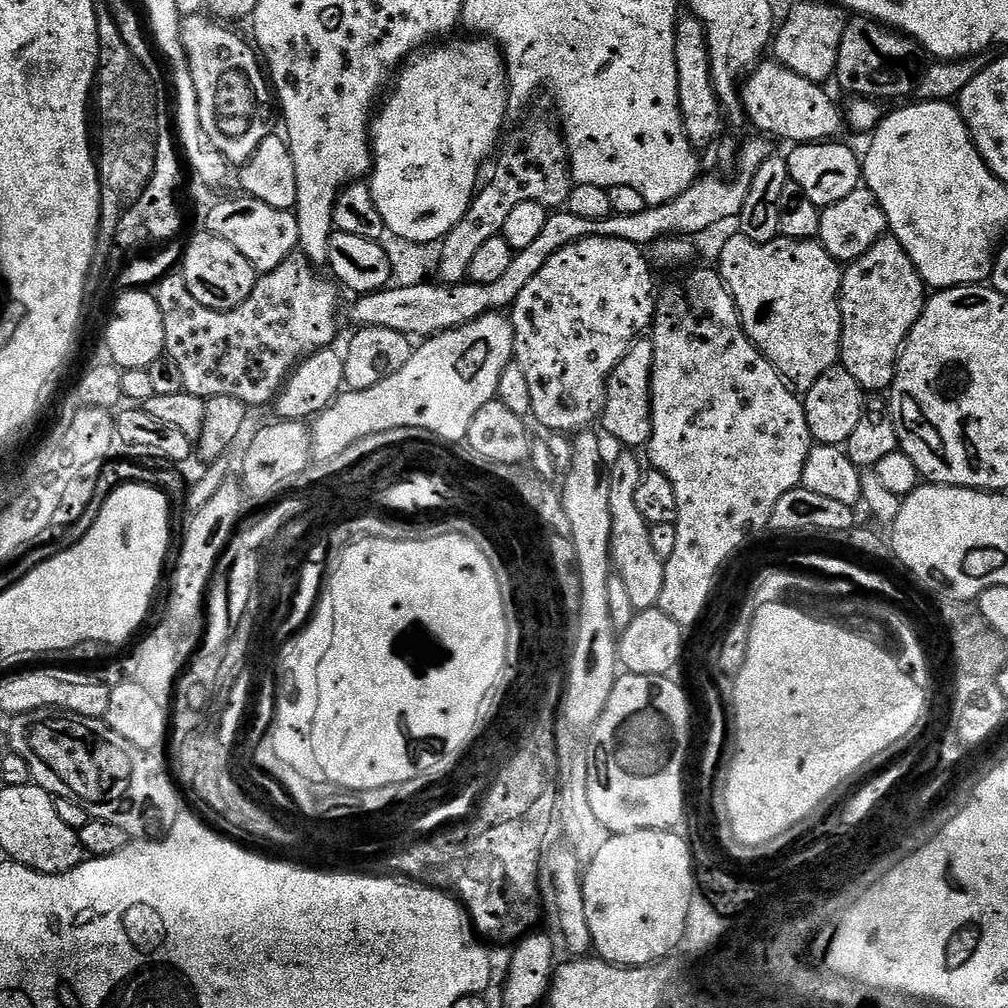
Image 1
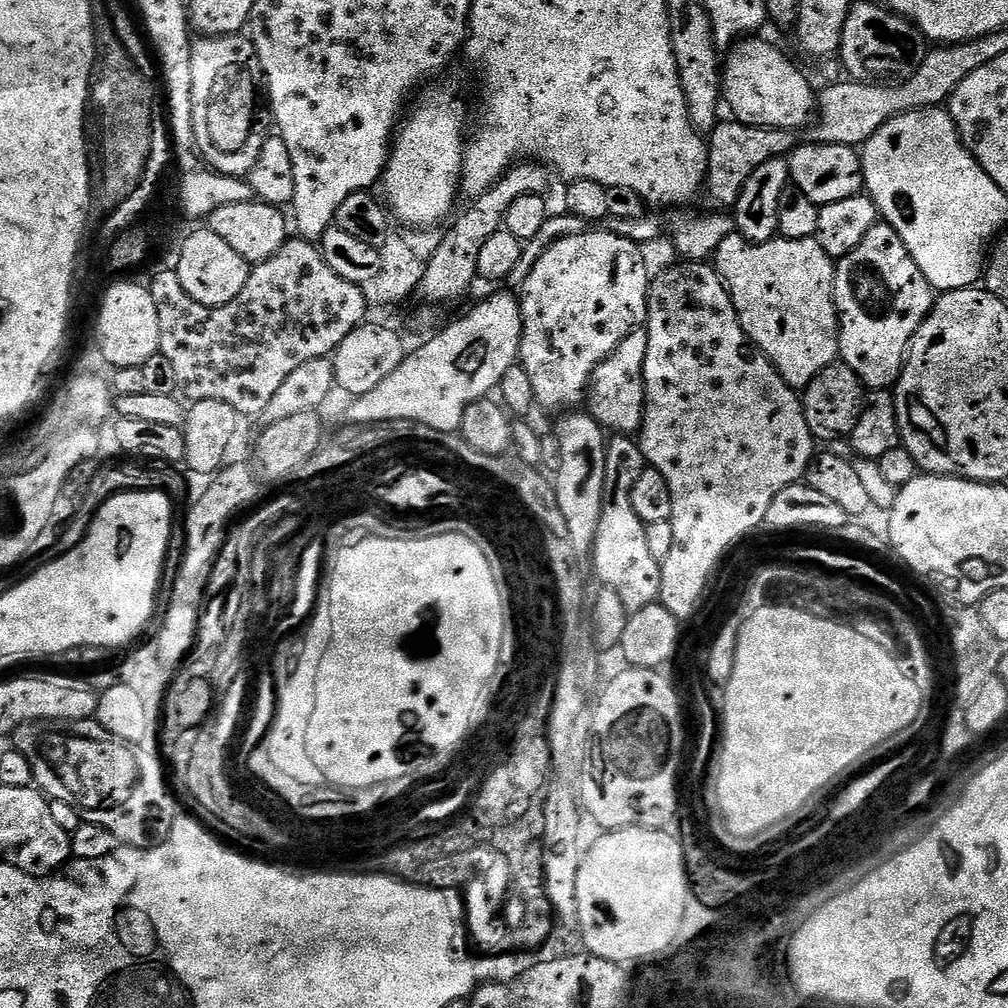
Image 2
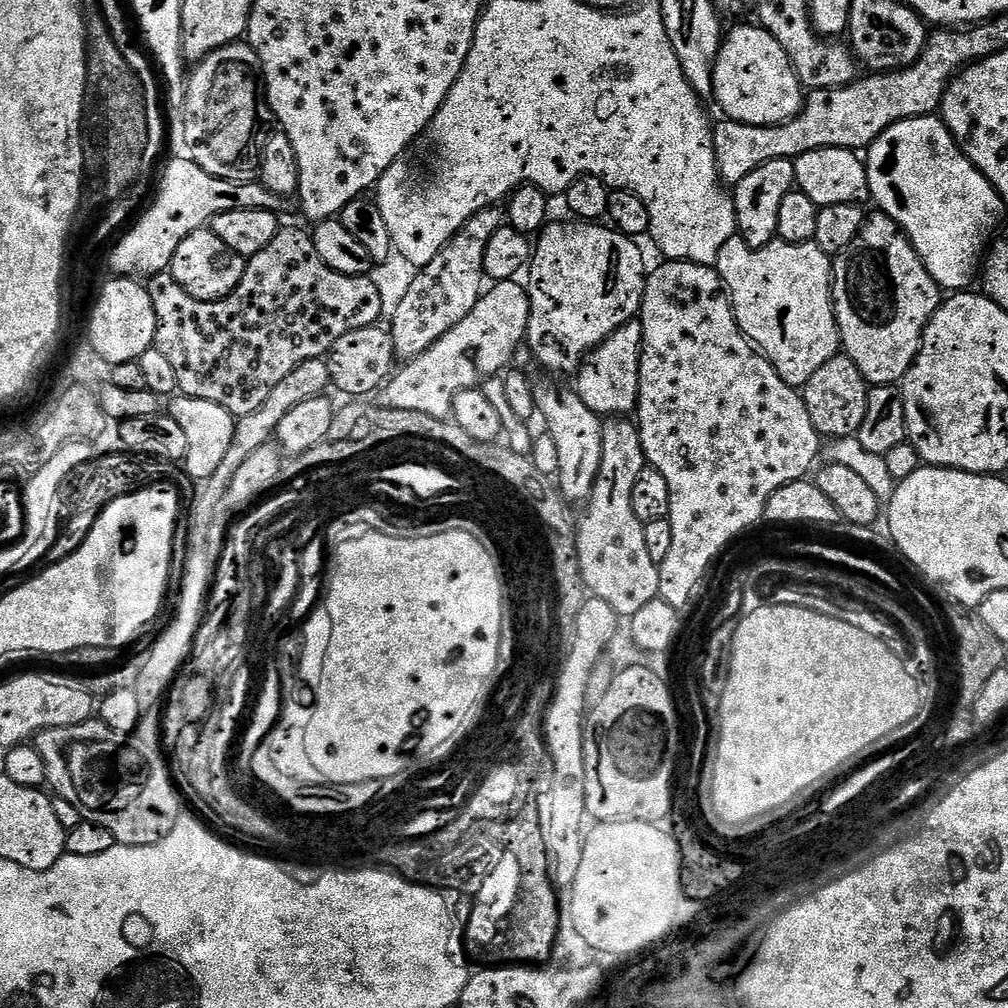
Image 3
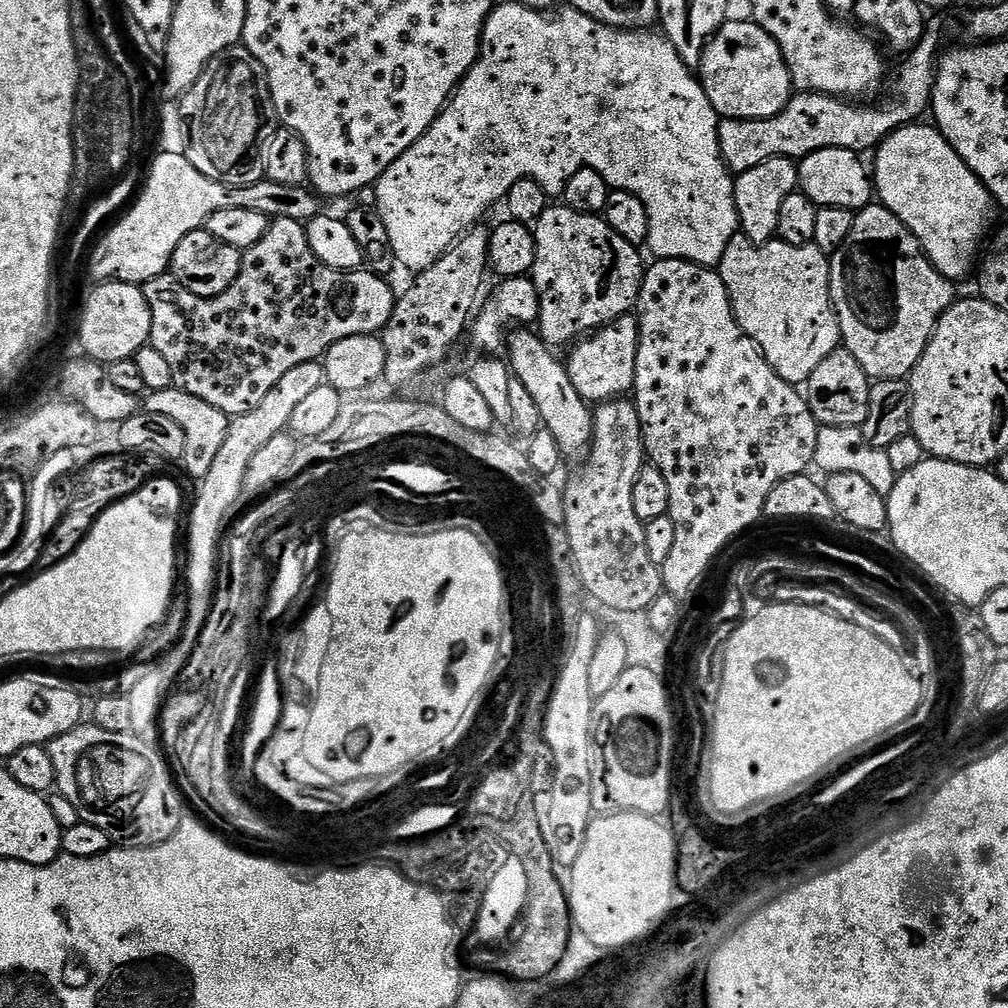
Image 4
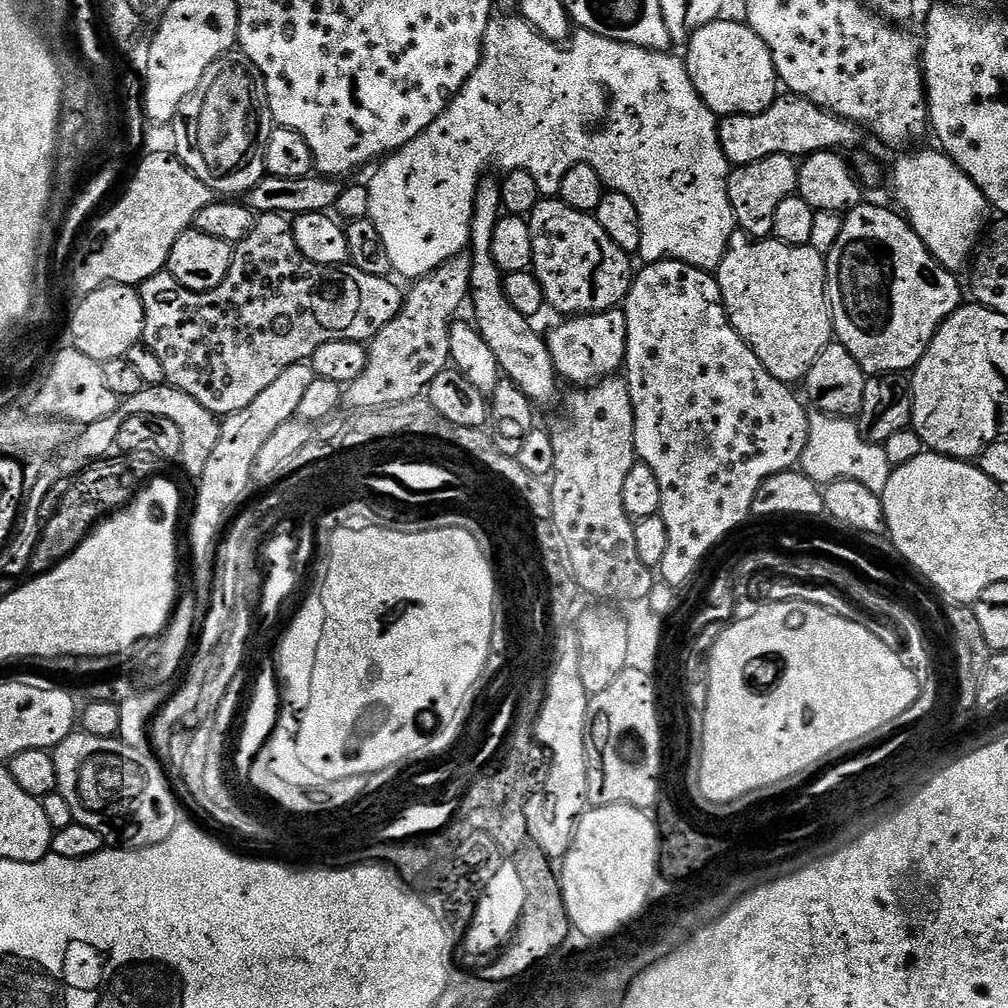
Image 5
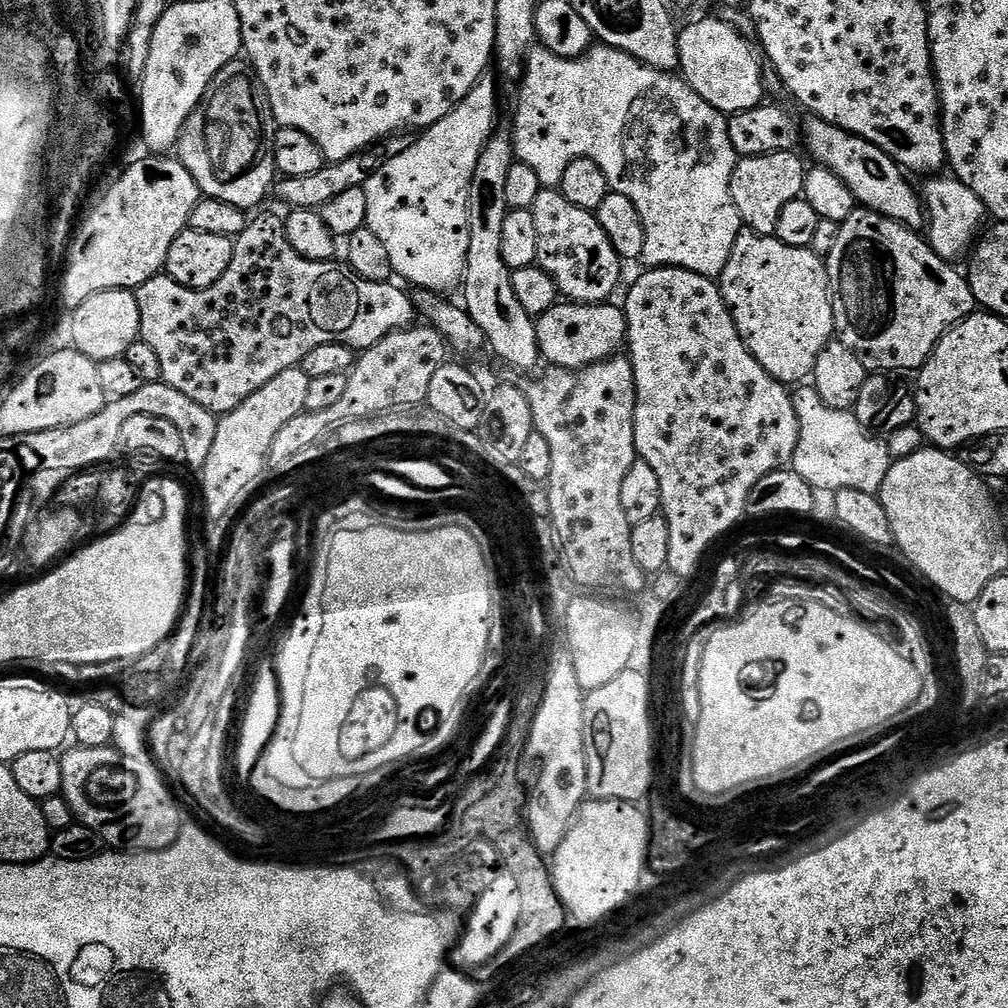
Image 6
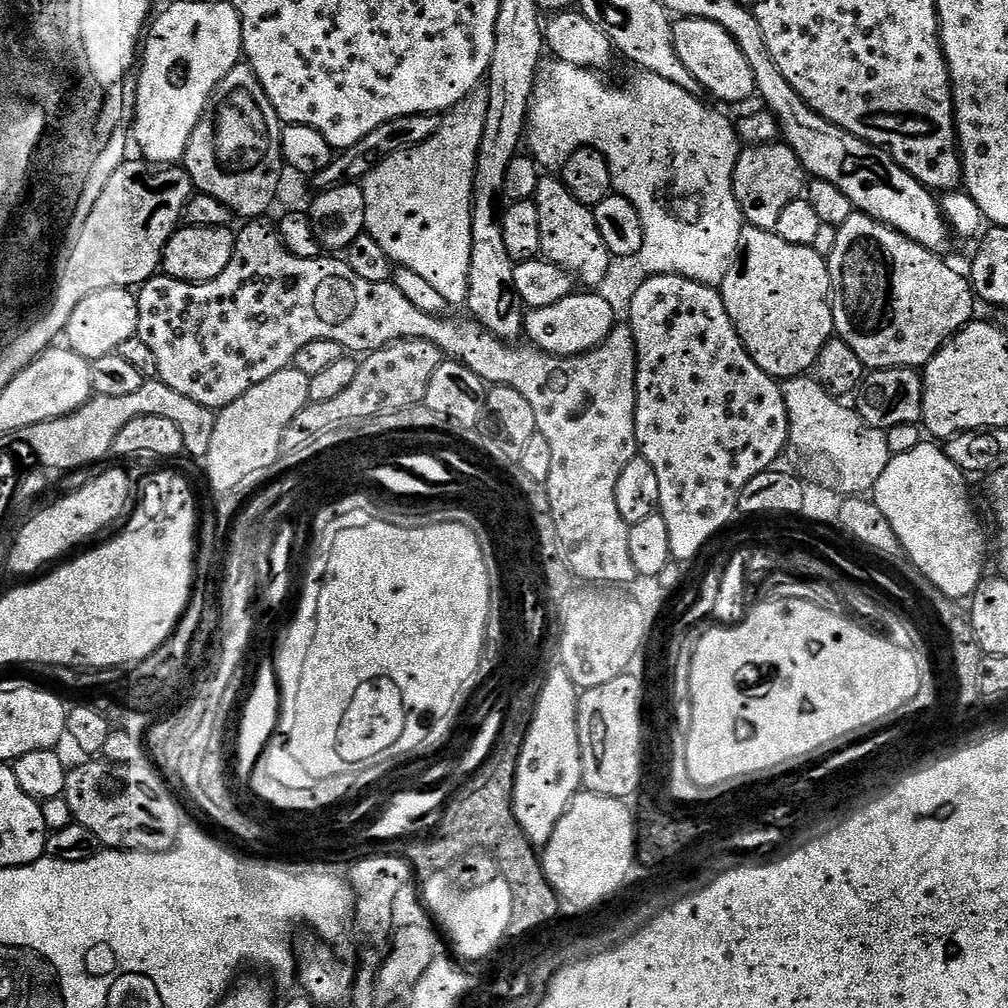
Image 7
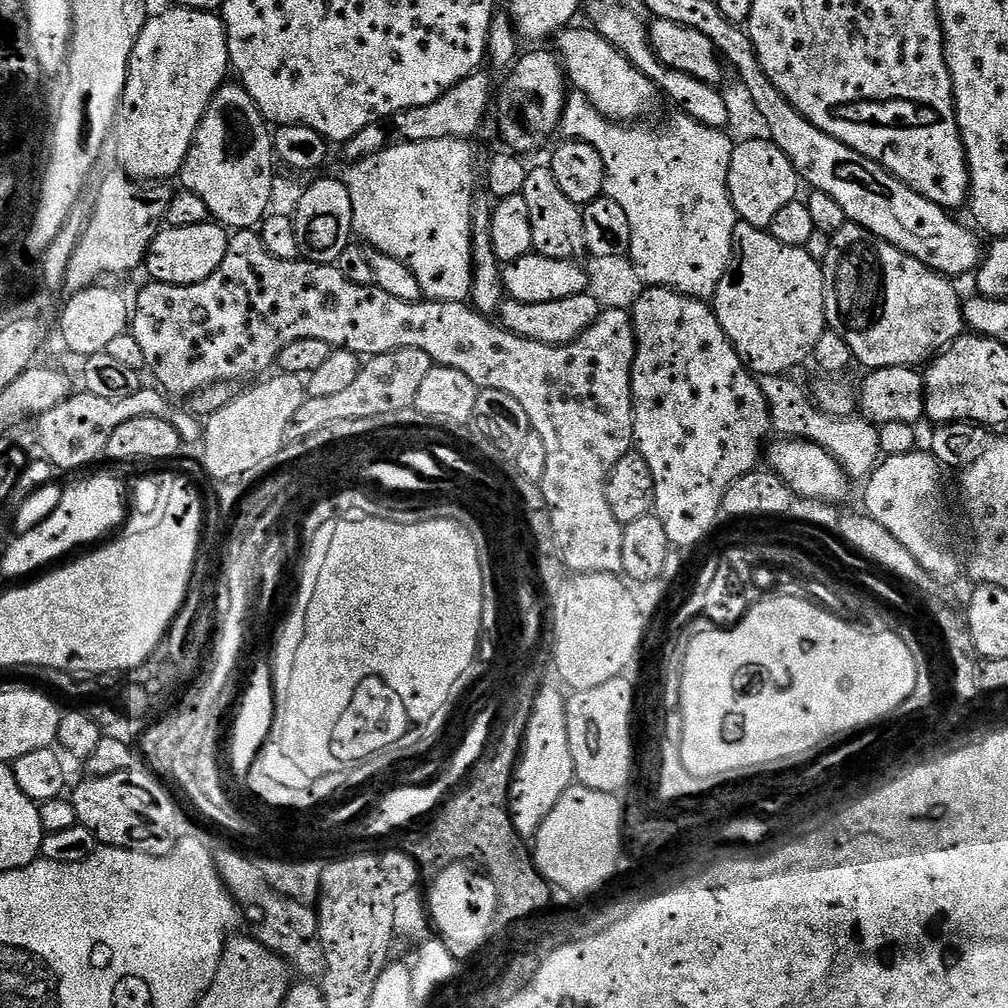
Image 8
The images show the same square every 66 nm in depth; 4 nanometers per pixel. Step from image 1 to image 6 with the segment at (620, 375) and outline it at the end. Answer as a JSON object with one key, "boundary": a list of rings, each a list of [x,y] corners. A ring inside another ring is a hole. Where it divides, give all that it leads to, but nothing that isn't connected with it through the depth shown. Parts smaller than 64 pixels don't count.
{"boundary":[[[557,302],[553,308],[535,317],[536,337],[541,357],[558,368],[585,368],[608,359],[625,347],[628,320],[623,307],[615,303],[578,304]]]}

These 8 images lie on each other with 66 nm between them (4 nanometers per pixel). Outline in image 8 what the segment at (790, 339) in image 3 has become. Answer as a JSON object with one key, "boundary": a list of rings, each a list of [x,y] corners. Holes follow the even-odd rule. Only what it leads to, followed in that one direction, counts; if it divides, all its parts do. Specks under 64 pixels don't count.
{"boundary":[[[737,223],[732,239],[732,260],[714,297],[716,317],[745,364],[757,377],[782,376],[791,368],[809,363],[818,346],[818,338],[828,328],[824,309],[824,269],[821,261],[810,258],[807,248],[795,248],[778,242],[771,231]]]}

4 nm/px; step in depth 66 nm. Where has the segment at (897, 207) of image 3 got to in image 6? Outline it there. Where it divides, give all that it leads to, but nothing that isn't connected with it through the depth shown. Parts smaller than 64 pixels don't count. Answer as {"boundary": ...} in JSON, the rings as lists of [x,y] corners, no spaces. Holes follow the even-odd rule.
{"boundary":[[[940,174],[929,180],[932,181],[922,188],[922,203],[926,209],[926,239],[943,260],[963,261],[981,231],[980,223],[986,220],[984,203],[978,198],[978,194],[974,194],[974,190],[970,190],[970,186],[951,175]]]}

